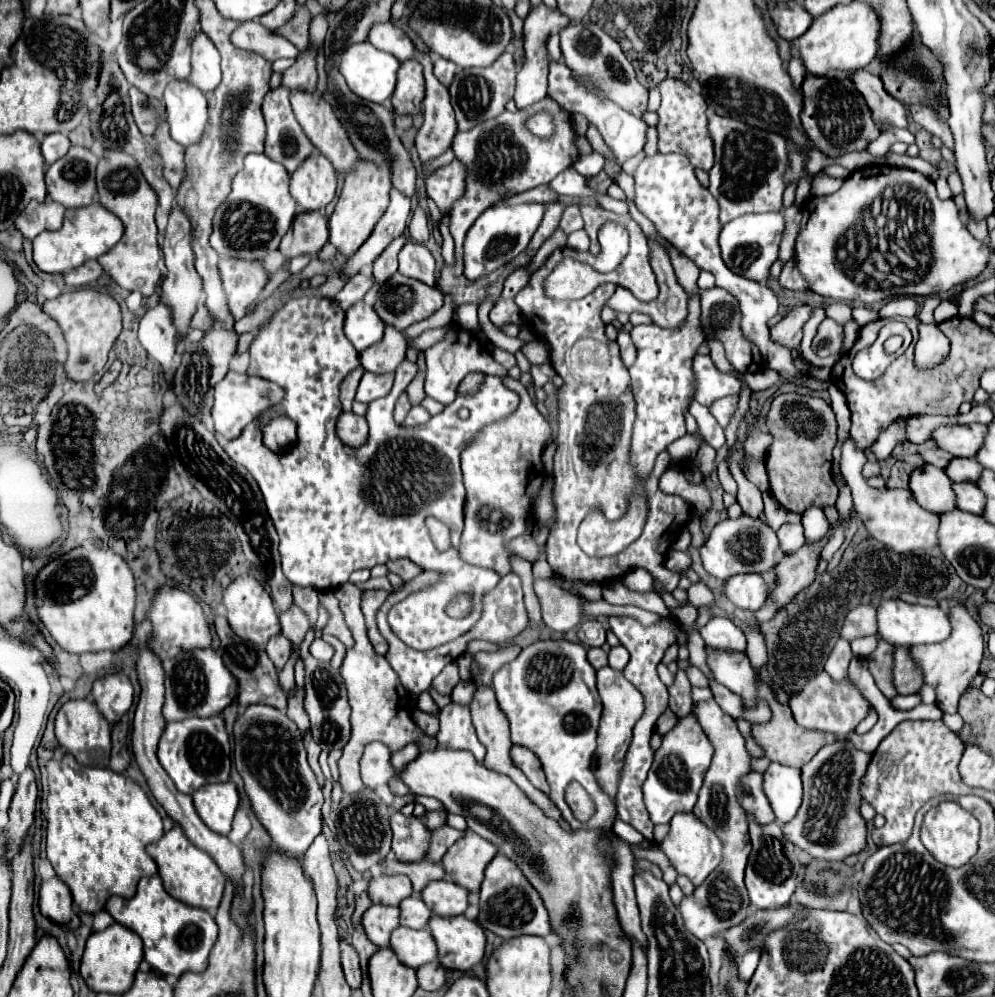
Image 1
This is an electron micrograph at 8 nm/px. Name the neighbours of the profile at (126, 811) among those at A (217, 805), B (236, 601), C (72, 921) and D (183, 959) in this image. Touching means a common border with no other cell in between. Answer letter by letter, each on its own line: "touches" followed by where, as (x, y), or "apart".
A: apart
B: apart
C: touches (68, 889)
D: touches (134, 892)

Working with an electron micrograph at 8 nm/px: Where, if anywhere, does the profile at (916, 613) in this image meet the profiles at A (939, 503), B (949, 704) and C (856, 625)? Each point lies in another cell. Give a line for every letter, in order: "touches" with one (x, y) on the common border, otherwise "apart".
A: apart
B: touches (939, 641)
C: touches (877, 620)

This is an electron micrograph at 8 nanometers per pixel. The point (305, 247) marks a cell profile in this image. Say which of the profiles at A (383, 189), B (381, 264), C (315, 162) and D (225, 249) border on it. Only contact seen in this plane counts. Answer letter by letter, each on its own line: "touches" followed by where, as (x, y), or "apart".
A: touches (327, 230)
B: apart
C: touches (310, 211)
D: touches (290, 226)

